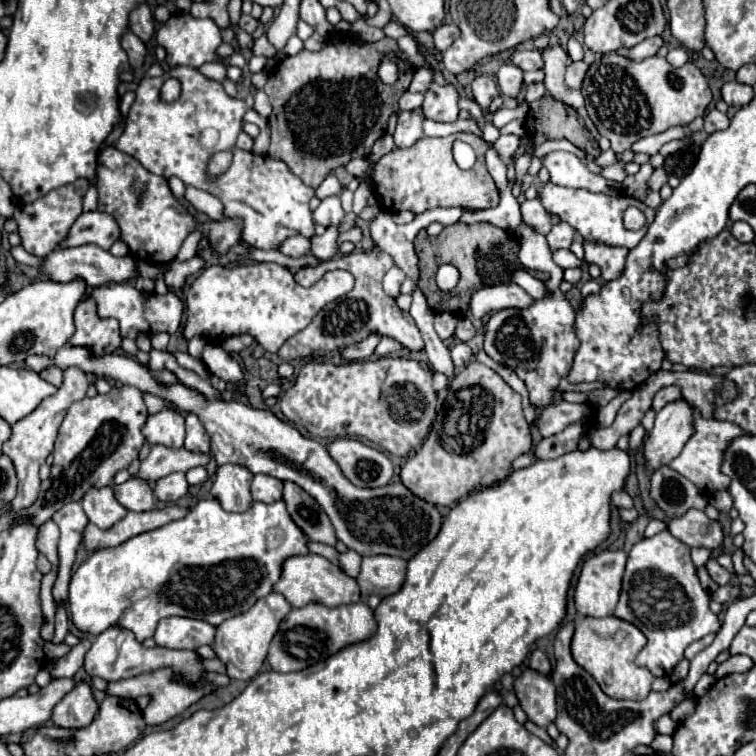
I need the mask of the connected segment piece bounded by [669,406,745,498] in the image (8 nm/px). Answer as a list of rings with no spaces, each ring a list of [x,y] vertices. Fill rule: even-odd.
[[[693,406],[693,434],[687,440],[687,444],[683,446],[681,454],[669,464],[669,468],[679,472],[681,476],[685,476],[687,480],[691,480],[705,498],[711,498],[715,492],[725,490],[729,484],[727,476],[723,476],[723,472],[719,472],[719,464],[723,462],[723,452],[727,448],[727,440],[731,440],[731,436],[741,436],[741,434],[745,434],[745,432],[737,424],[721,422],[715,418],[703,418],[699,408]]]

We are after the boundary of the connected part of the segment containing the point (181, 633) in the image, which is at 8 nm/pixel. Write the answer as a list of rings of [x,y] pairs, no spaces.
[[[171,616],[159,622],[153,638],[157,646],[163,646],[163,648],[195,650],[203,644],[211,644],[213,636],[215,636],[215,626],[203,620]]]

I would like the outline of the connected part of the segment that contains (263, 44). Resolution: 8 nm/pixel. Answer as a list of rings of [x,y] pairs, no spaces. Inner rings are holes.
[[[263,34],[259,40],[255,40],[255,44],[253,44],[253,54],[271,58],[271,56],[275,56],[275,54],[277,54],[277,50],[275,50],[275,46],[267,40],[267,36]]]

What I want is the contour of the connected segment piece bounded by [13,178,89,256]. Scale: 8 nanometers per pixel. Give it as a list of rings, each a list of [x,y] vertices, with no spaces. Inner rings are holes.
[[[79,178],[71,184],[65,184],[61,188],[51,190],[49,194],[37,198],[31,204],[21,204],[13,212],[13,220],[17,222],[19,230],[17,234],[21,236],[21,246],[35,256],[47,256],[47,252],[53,252],[59,246],[59,240],[67,236],[67,228],[77,220],[77,216],[83,212],[83,196],[89,188],[89,182],[85,178]]]

